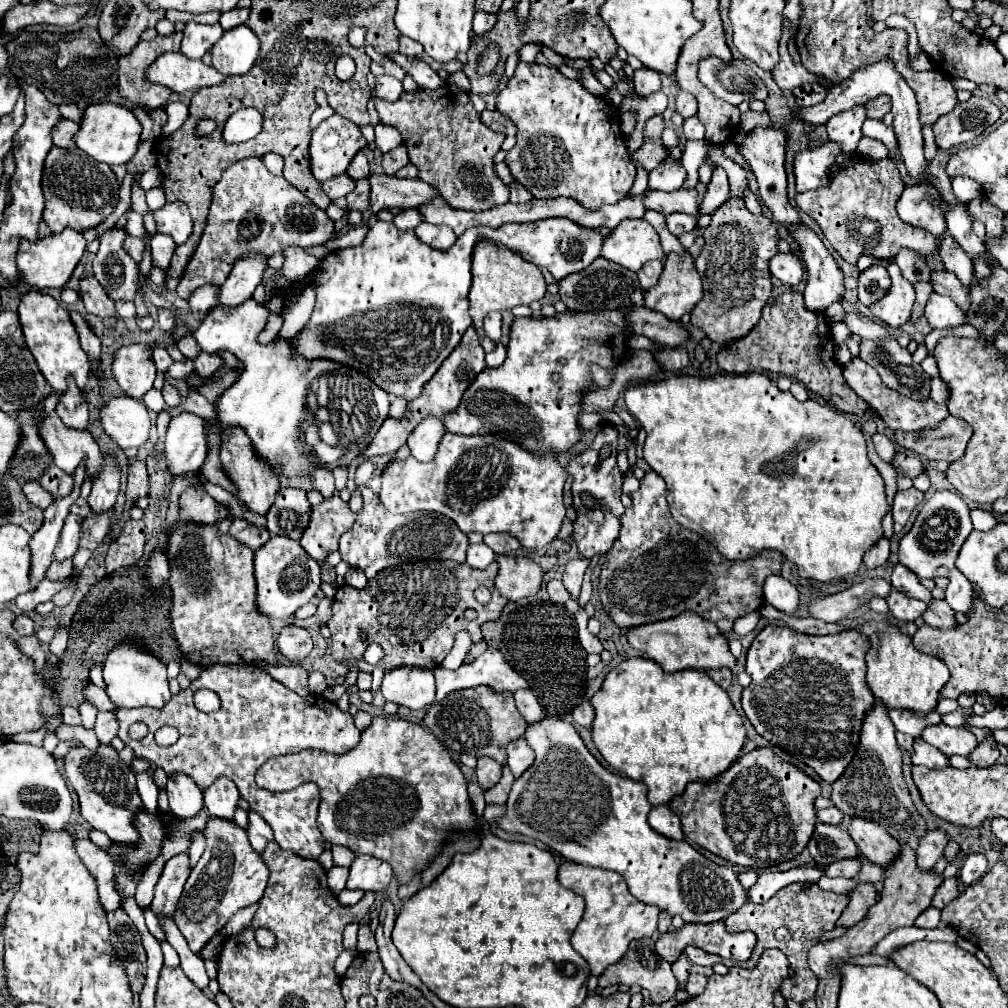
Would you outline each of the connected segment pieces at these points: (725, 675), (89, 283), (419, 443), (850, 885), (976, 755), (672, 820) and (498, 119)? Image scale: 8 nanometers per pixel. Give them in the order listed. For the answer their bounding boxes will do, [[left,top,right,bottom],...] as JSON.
[[708,670,732,690],[80,276,118,318],[408,416,446,462],[818,876,856,894],[968,736,1000,768],[648,804,684,840],[480,110,516,134]]

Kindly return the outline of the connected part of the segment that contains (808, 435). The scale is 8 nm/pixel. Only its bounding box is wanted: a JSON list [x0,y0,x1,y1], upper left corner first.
[624,372,888,582]

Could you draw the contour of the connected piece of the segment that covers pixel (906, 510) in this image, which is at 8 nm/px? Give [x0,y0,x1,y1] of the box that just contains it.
[892,488,924,532]

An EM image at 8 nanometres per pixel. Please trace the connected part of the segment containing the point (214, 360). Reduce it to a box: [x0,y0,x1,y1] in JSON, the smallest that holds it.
[192,352,222,376]

